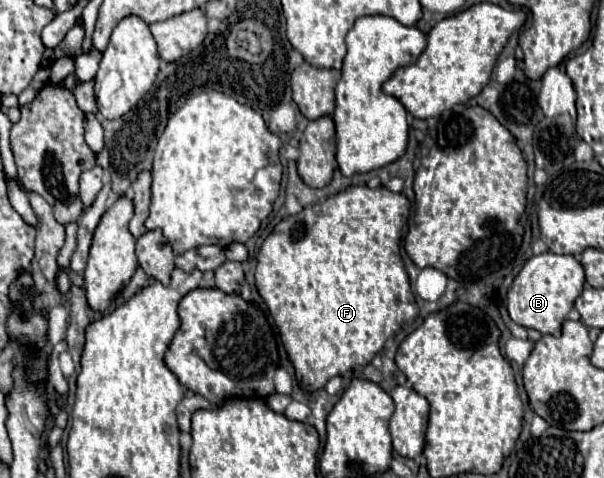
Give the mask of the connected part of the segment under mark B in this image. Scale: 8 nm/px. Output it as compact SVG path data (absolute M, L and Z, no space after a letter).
M553 252L531 256L509 288L507 294L509 316L513 318L513 322L525 328L539 330L541 334L559 336L563 320L571 312L577 296L583 290L583 284L585 284L583 268L573 256L559 256Z

